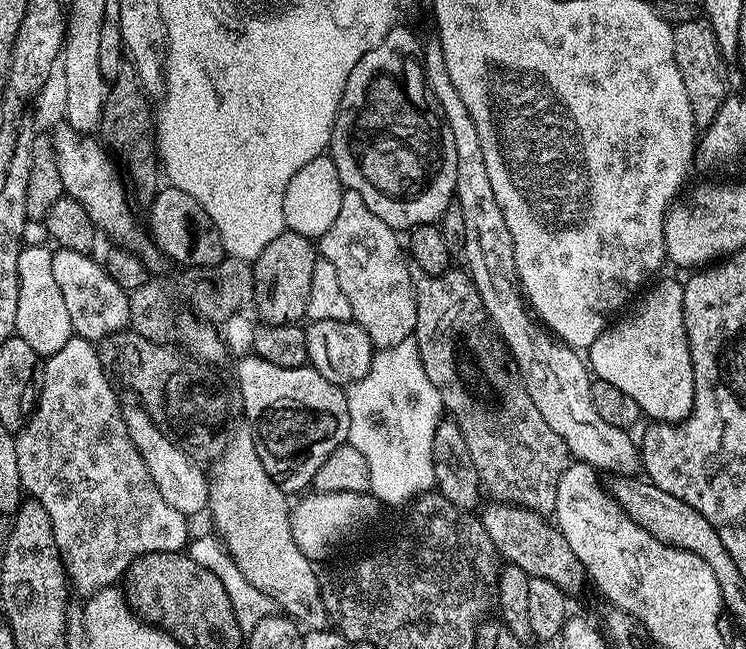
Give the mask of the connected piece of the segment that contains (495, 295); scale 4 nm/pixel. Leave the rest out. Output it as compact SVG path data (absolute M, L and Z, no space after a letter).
M432 38L429 44L427 41L422 51L424 77L442 114L448 119L450 134L454 134L454 150L458 150L454 203L462 206L462 214L466 214L466 246L462 260L468 263L466 271L482 298L485 317L508 349L522 387L530 394L534 406L538 406L538 414L542 414L542 418L546 418L546 426L550 426L550 430L566 442L569 453L579 463L597 470L606 468L611 474L639 473L642 465L637 441L632 441L625 429L610 426L610 422L604 421L598 410L594 410L594 402L590 398L593 377L585 357L534 319L516 273L514 238L510 238L506 218L502 218L498 198L494 198L490 177L486 174L482 141L474 127L474 118L470 118L470 110L466 110L458 90L454 90L454 82L450 82L439 39Z

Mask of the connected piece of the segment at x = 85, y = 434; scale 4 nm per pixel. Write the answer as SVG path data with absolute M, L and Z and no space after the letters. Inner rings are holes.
M73 334L70 342L66 342L66 346L62 346L62 350L58 350L58 354L44 360L44 381L40 391L40 401L36 403L36 410L28 419L28 425L15 433L21 489L31 499L38 501L46 510L46 514L50 514L50 522L56 535L56 545L60 548L60 555L66 567L66 576L71 587L75 591L77 588L78 591L84 592L83 594L101 592L104 588L113 587L117 583L116 579L119 576L121 579L127 573L129 566L140 556L155 552L184 552L190 543L189 517L174 510L174 506L170 506L166 502L166 498L162 498L162 494L158 494L158 486L154 486L154 478L150 478L150 470L146 466L142 454L138 452L138 446L134 444L128 433L128 427L124 421L124 408L122 403L120 404L119 398L116 397L116 392L112 389L107 375L109 376L109 373L100 360L97 345L93 341Z

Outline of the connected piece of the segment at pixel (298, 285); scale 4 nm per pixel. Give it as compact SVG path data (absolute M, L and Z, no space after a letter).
M285 230L262 250L262 254L252 264L254 274L255 315L266 324L300 324L306 317L306 306L310 302L310 281L314 275L314 266L318 259L318 248L311 239L302 234Z

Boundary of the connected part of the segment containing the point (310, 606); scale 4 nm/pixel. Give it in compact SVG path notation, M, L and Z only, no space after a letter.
M237 431L232 440L236 444L234 458L230 460L225 453L230 450L225 450L220 455L218 463L211 467L208 476L207 511L212 512L212 520L216 523L215 531L219 539L234 558L238 570L246 574L246 582L250 582L250 586L258 586L258 590L262 590L262 594L270 597L277 609L283 610L296 621L297 625L305 629L327 629L330 621L326 606L322 602L317 569L312 569L315 568L313 561L309 560L306 554L302 554L302 550L298 550L298 542L294 542L294 534L290 530L289 497L276 485L276 479L268 473L266 466L262 466L262 458L258 458L258 450L251 431Z

